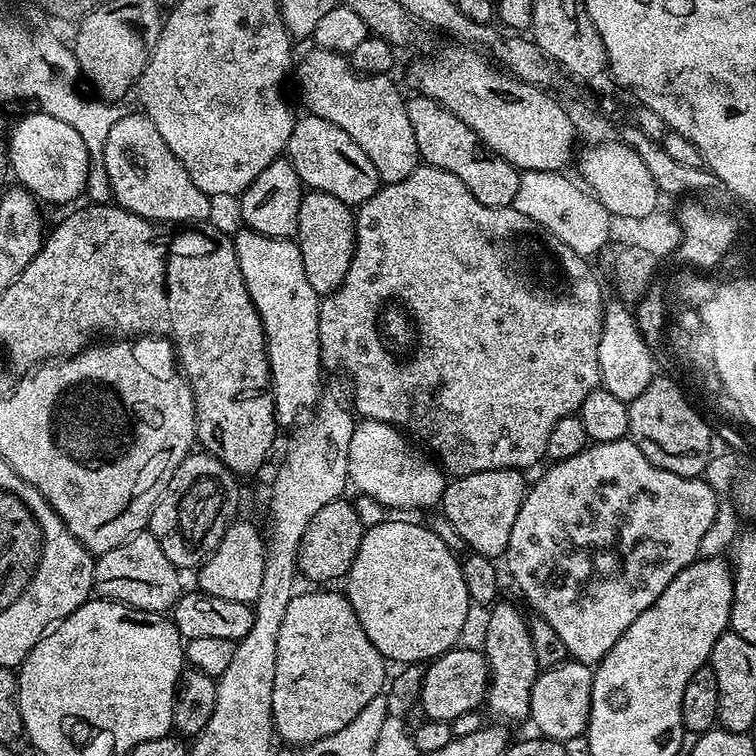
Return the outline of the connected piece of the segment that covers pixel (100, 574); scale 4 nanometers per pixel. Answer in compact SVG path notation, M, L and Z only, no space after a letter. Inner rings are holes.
M147 530L114 546L114 550L99 553L92 566L92 586L97 597L161 614L167 613L180 599L180 576L181 569L176 568L170 558L166 558L162 546L158 546L158 538L154 538Z

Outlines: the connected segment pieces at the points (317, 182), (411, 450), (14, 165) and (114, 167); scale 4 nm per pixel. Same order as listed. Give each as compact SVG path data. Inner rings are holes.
M304 114L301 120L299 117L293 123L286 158L294 166L305 189L334 194L334 198L349 206L365 204L382 184L374 170L374 162L366 158L362 146L358 146L350 134L311 114Z
M361 419L353 427L350 450L347 452L349 481L361 495L382 502L390 510L418 510L435 503L437 505L444 496L447 484L445 475L443 477L443 471L406 439L395 425Z
M32 110L29 116L24 116L16 125L11 126L7 133L8 168L11 175L16 175L15 183L19 187L28 189L37 201L48 204L68 204L79 196L85 195L84 187L88 181L88 151L78 138L74 126L66 126L66 122L54 118L50 114L39 110Z
M135 111L129 116L128 113L120 115L118 122L114 122L114 126L110 126L110 134L106 134L104 157L106 158L106 174L110 178L112 187L112 200L119 207L125 208L127 212L138 214L149 222L157 220L160 224L180 226L185 222L196 222L192 220L206 219L212 212L213 201L205 192L198 190L198 186L194 186L194 182L190 178L190 174L186 174L182 162L178 162L178 158L174 158L170 146L166 146L166 142L162 142L162 134L158 134L158 126L154 126L154 122L149 116L145 116L143 111Z

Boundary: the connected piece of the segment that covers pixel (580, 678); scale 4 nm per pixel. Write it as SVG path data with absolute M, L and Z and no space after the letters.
M567 659L553 668L543 669L537 675L530 694L530 720L536 723L541 737L557 742L584 736L590 718L593 669L579 660Z

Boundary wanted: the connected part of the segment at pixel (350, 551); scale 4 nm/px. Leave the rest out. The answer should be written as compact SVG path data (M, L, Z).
M341 498L334 502L326 502L314 518L306 526L306 534L302 534L300 549L296 551L296 566L301 577L313 580L313 585L324 586L327 580L347 577L350 566L358 554L358 546L365 534L364 523L358 518L355 503Z

